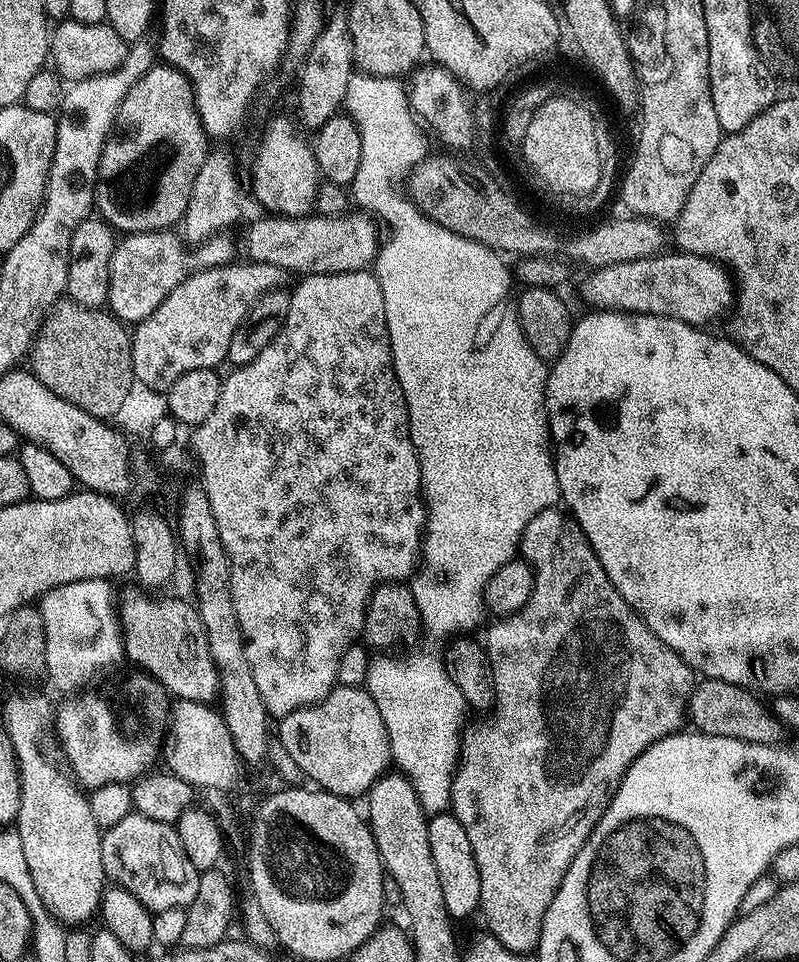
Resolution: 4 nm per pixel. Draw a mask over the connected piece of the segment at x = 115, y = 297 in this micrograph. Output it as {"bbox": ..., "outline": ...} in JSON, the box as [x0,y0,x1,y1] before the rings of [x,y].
{"bbox":[107,230,233,326],"outline":[[[172,230],[133,232],[125,235],[117,243],[112,259],[110,294],[107,303],[107,307],[117,320],[135,326],[150,314],[154,314],[162,298],[166,298],[166,294],[174,290],[174,286],[178,286],[192,273],[233,263],[232,240],[228,234],[212,235],[208,240],[197,243],[193,247],[196,248],[193,252],[188,252],[189,245],[174,233]]]}

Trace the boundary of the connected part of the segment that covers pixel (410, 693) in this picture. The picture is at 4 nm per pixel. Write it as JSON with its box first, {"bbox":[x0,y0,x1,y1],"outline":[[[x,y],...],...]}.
{"bbox":[366,654,466,814],"outline":[[[380,654],[368,665],[366,691],[374,698],[392,747],[395,767],[414,786],[425,814],[449,811],[452,778],[460,763],[466,705],[445,661],[436,656]]]}

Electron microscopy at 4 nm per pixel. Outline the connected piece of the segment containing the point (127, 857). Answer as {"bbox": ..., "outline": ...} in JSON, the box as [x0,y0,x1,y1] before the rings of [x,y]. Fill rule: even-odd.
{"bbox":[100,814,200,914],"outline":[[[133,814],[122,818],[118,826],[103,829],[100,841],[105,877],[115,887],[130,890],[130,894],[134,894],[134,898],[138,898],[138,902],[142,902],[149,912],[155,914],[162,910],[187,909],[188,904],[194,902],[200,872],[194,862],[186,858],[179,831],[173,825]]]}

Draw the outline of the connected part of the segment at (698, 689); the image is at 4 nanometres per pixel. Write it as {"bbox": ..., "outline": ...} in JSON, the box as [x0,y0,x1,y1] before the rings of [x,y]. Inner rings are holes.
{"bbox":[687,678,782,744],"outline":[[[704,678],[692,689],[692,696],[688,699],[687,719],[695,731],[705,732],[707,736],[738,738],[742,742],[755,744],[776,744],[782,731],[781,720],[759,698],[755,691],[742,686]]]}

